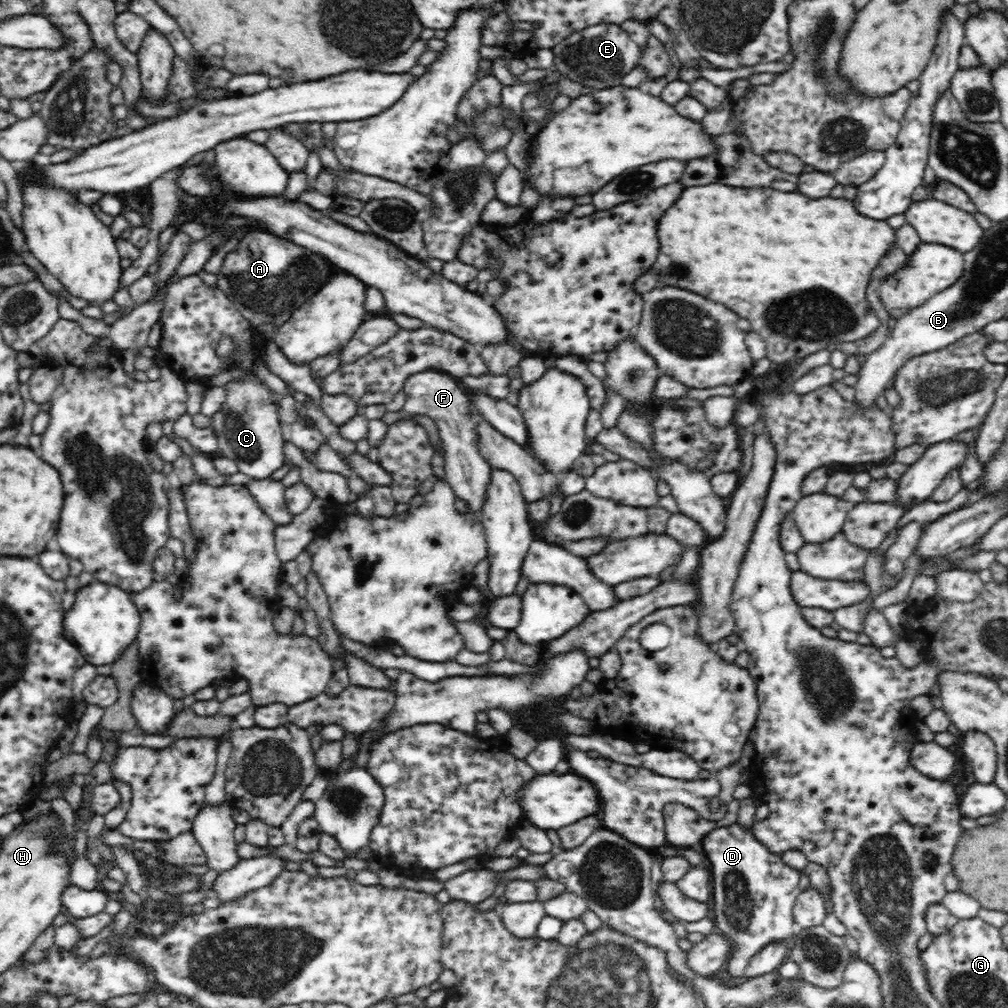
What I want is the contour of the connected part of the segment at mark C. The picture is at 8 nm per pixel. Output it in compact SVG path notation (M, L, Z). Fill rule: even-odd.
M254 375L251 379L244 381L236 381L235 383L228 383L224 385L226 389L226 400L224 406L210 416L211 426L218 437L218 449L222 452L222 456L233 460L238 467L238 470L252 479L268 479L272 476L272 472L276 472L278 468L285 465L284 449L282 449L285 442L282 436L282 427L280 426L280 419L278 416L279 402L282 395L270 391L260 379Z

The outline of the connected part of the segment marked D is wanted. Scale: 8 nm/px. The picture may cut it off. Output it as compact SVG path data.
M739 822L711 831L710 834L704 836L699 847L713 878L712 902L714 902L716 930L731 942L731 946L734 946L724 977L731 982L738 982L743 980L752 956L758 954L766 944L784 942L792 938L797 931L797 925L793 919L793 908L798 894L803 891L800 888L800 871L786 865L780 854L770 852L751 830L741 826Z

